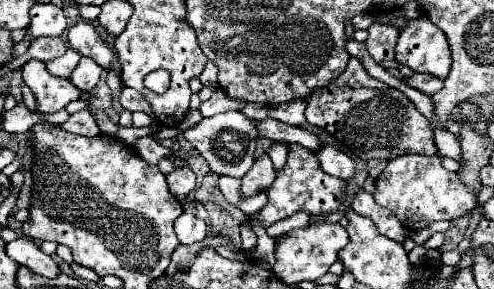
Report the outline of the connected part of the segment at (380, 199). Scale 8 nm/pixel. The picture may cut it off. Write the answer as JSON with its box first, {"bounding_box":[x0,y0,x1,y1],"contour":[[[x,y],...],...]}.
{"bounding_box":[374,155,476,231],"contour":[[[404,155],[388,161],[384,173],[376,179],[374,199],[378,205],[390,209],[404,229],[418,231],[424,229],[432,221],[440,219],[456,219],[466,215],[476,207],[476,195],[464,187],[456,173],[448,173],[440,165],[440,157],[420,157],[420,155]]]}

